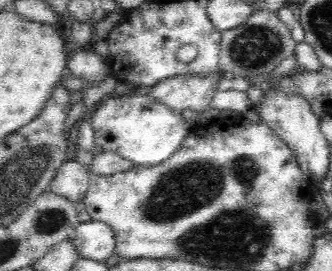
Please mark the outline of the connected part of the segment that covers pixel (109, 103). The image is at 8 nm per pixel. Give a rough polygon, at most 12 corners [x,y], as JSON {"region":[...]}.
{"region":[[104,94],[95,144],[159,165],[193,129],[152,95]]}

